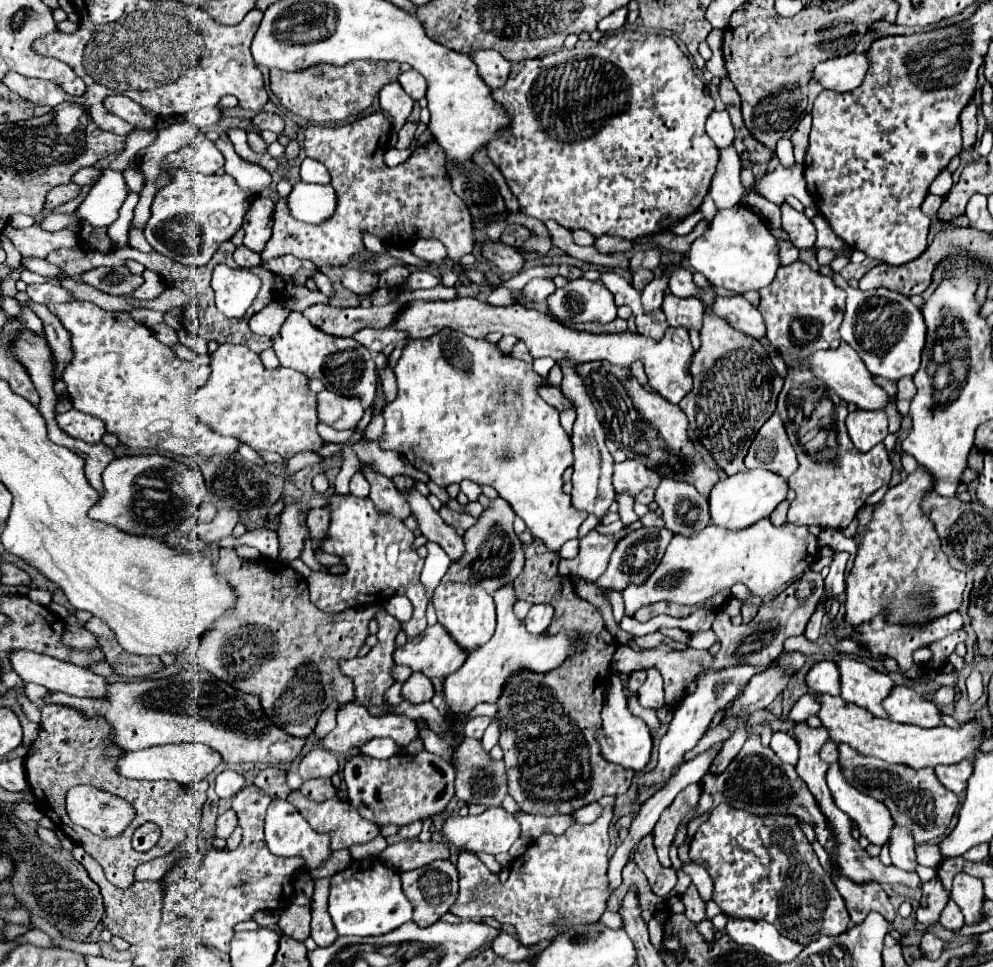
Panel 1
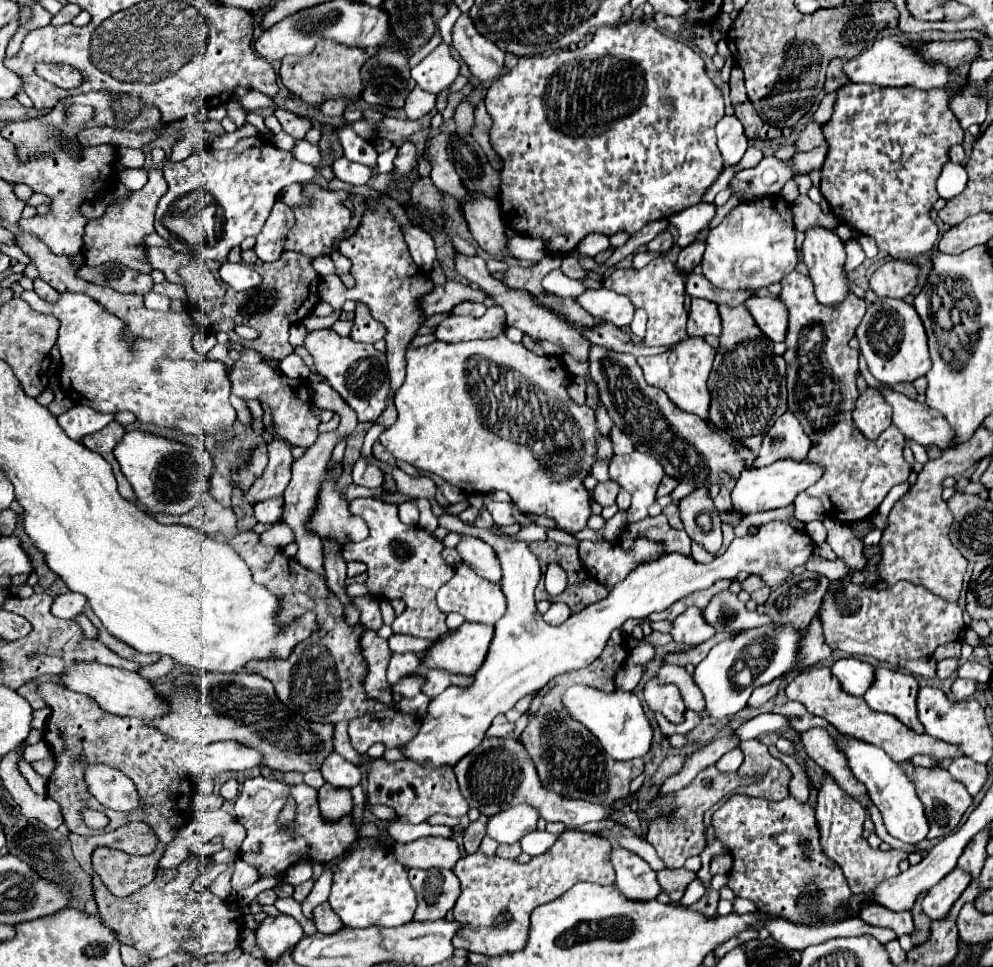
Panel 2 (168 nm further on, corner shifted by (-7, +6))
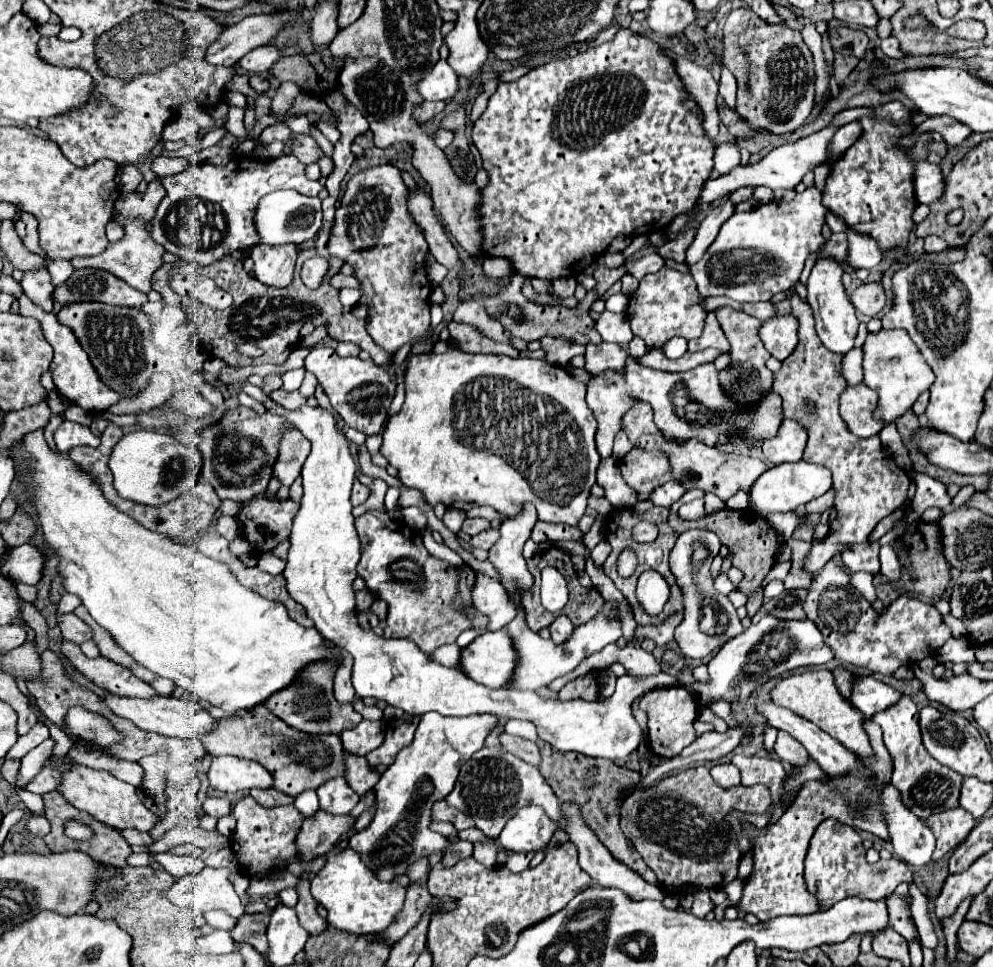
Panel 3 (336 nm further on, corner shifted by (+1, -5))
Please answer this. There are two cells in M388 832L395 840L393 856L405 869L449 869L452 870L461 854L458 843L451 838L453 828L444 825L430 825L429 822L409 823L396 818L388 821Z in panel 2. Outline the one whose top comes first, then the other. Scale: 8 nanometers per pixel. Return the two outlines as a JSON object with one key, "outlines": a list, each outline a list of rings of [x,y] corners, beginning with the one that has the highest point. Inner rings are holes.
{"outlines":[[[[396,818],[388,821],[388,832],[395,842],[410,843],[420,837],[440,836],[451,838],[453,828],[444,825],[430,825],[429,822],[409,823]]],[[[427,836],[410,843],[395,842],[393,856],[405,869],[449,869],[452,870],[461,854],[455,839]]]]}

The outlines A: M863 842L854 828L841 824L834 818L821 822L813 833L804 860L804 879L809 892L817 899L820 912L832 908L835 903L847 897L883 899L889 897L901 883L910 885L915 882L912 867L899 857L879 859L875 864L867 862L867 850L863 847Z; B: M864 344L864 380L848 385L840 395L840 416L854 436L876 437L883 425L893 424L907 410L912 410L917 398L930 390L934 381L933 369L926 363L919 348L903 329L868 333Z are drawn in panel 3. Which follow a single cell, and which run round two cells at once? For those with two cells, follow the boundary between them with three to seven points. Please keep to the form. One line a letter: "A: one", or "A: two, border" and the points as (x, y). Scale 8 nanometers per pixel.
A: one
B: two, border (862, 382), (878, 395), (873, 416), (882, 425)

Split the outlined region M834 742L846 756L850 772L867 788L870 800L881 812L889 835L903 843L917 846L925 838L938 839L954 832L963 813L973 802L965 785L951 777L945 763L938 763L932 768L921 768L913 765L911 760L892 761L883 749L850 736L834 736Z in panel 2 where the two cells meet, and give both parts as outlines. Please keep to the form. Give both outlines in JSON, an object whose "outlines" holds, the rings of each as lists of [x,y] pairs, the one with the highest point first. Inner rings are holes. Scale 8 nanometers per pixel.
{"outlines":[[[[834,736],[834,742],[838,750],[846,756],[850,772],[867,788],[870,800],[881,812],[889,835],[910,845],[917,846],[917,843],[923,841],[929,831],[923,803],[917,797],[913,781],[905,776],[904,770],[901,770],[898,762],[892,761],[883,749],[870,745],[866,741],[858,741],[850,736],[846,736],[846,738]]],[[[911,760],[898,762],[901,770],[904,770],[905,776],[913,781],[917,797],[923,803],[925,815],[929,824],[927,839],[938,839],[945,837],[948,833],[954,832],[968,807],[973,802],[972,795],[967,792],[965,785],[956,781],[949,774],[945,763],[938,763],[932,768],[921,768],[911,763]]]]}

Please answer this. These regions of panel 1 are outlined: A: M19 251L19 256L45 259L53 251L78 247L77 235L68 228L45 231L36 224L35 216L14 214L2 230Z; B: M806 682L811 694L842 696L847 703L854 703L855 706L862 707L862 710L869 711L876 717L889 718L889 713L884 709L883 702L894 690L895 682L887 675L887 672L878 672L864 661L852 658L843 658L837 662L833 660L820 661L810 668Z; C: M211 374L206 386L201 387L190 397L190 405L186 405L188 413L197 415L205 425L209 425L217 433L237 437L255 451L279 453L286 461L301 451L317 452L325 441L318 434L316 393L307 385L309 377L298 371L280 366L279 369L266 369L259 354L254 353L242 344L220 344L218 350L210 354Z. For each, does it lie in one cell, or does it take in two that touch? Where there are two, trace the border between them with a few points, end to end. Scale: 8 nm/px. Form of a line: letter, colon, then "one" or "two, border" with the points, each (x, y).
A: two, border (7, 223), (19, 228), (35, 224)
B: two, border (837, 662), (840, 673), (841, 695)
C: one

